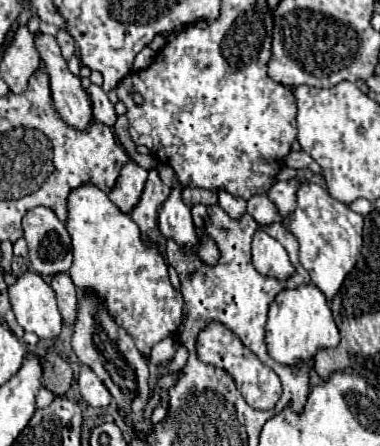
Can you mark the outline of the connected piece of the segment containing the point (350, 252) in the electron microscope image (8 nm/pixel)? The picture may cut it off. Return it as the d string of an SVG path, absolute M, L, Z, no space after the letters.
M301 182L299 188L297 188L297 206L291 214L287 216L281 216L281 212L277 210L277 206L271 202L271 198L267 194L261 194L261 196L253 196L247 200L247 214L255 218L255 222L259 226L269 226L269 224L283 224L285 230L289 230L297 242L299 242L299 260L301 260L301 266L309 272L311 276L311 282L325 294L327 300L331 300L337 290L341 288L345 276L355 268L359 256L361 256L361 248L363 248L363 216L353 212L347 204L341 204L337 202L335 198L329 196L329 192L317 184L311 184L311 182Z

